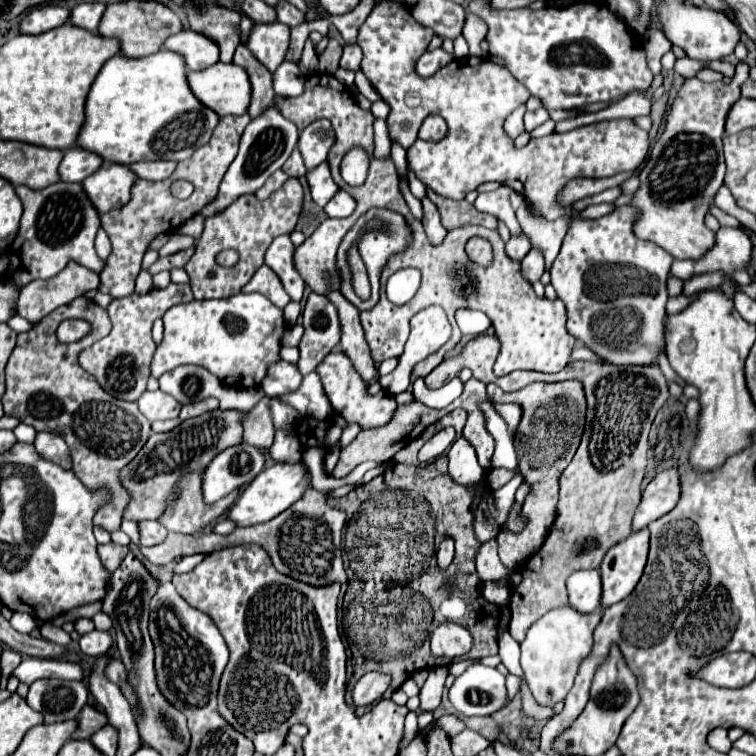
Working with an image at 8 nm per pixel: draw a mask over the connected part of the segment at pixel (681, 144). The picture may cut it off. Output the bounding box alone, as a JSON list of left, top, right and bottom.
[630,63,748,259]

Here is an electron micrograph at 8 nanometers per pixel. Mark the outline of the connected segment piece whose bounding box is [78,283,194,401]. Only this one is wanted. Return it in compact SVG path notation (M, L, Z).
M176 283L168 285L166 289L152 289L142 297L130 295L124 299L112 299L112 303L108 305L112 331L108 337L100 339L98 343L94 343L92 347L80 353L78 361L82 369L94 375L100 387L112 397L124 399L124 401L138 401L138 397L146 391L146 381L150 375L148 365L150 365L150 357L156 345L150 335L154 319L162 317L166 309L170 309L172 305L190 303L192 299L194 297L192 297L190 285L176 285Z

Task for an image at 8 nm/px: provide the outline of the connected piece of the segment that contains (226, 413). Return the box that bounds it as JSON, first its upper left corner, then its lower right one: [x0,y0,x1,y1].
[122,409,246,521]

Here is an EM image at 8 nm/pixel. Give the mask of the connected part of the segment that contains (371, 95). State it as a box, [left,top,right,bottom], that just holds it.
[356,71,380,101]

